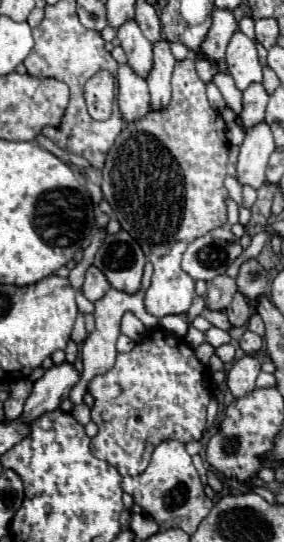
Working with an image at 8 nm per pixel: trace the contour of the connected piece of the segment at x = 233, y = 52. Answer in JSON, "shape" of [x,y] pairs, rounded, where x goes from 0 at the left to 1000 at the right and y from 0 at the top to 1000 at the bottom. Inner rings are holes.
{"shape":[[[835,55],[799,85],[799,125],[827,148],[827,159],[856,170],[884,155],[926,148],[919,118],[905,111],[905,89],[884,70]]]}

